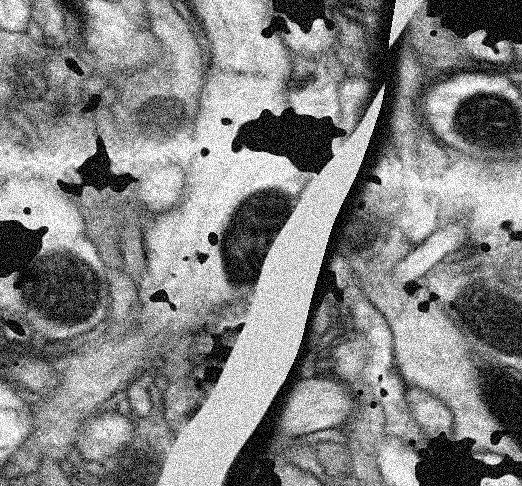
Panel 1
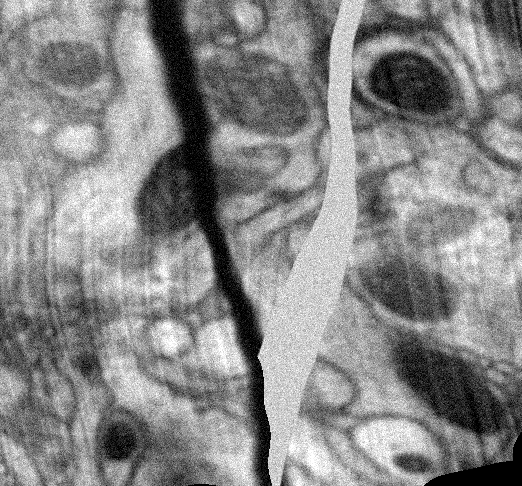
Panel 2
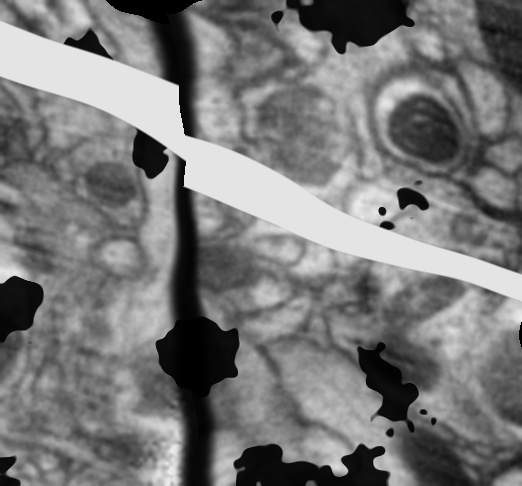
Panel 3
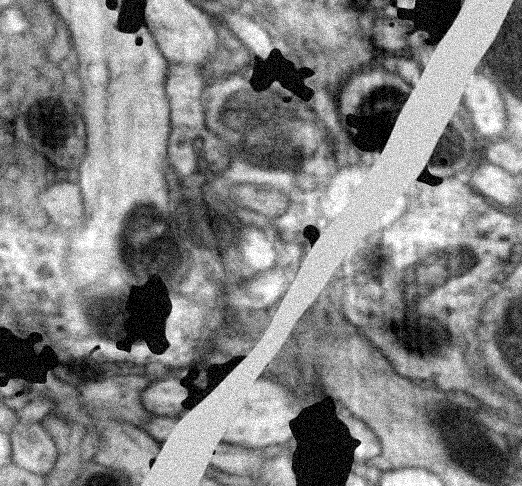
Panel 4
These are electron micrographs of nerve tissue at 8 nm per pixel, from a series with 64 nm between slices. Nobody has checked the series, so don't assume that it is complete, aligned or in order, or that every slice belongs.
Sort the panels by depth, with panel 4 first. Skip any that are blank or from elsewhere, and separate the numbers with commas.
4, 3, 2, 1

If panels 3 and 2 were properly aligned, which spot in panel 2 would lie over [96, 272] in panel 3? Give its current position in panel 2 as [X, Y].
[59, 159]

